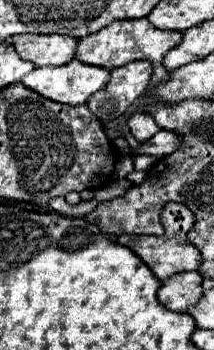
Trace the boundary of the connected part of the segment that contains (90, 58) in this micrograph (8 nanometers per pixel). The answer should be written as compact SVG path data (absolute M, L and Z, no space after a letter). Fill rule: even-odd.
M145 17L143 19L129 19L129 21L113 23L101 31L97 31L97 35L83 37L77 45L75 59L83 61L87 65L97 65L97 67L105 67L105 69L121 67L131 61L145 59L153 65L153 75L151 75L151 83L149 83L153 87L153 83L157 83L157 79L165 79L165 75L169 75L165 71L165 67L161 65L161 59L169 49L173 49L179 43L181 43L181 33L177 33L177 31L153 29L153 25Z

